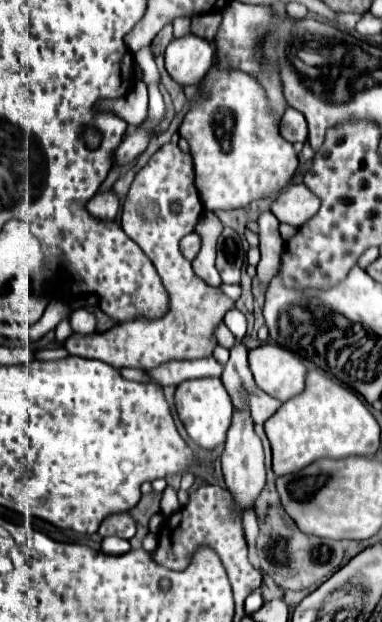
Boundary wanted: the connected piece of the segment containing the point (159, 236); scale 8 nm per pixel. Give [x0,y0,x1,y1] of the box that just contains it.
[65,143,235,371]

